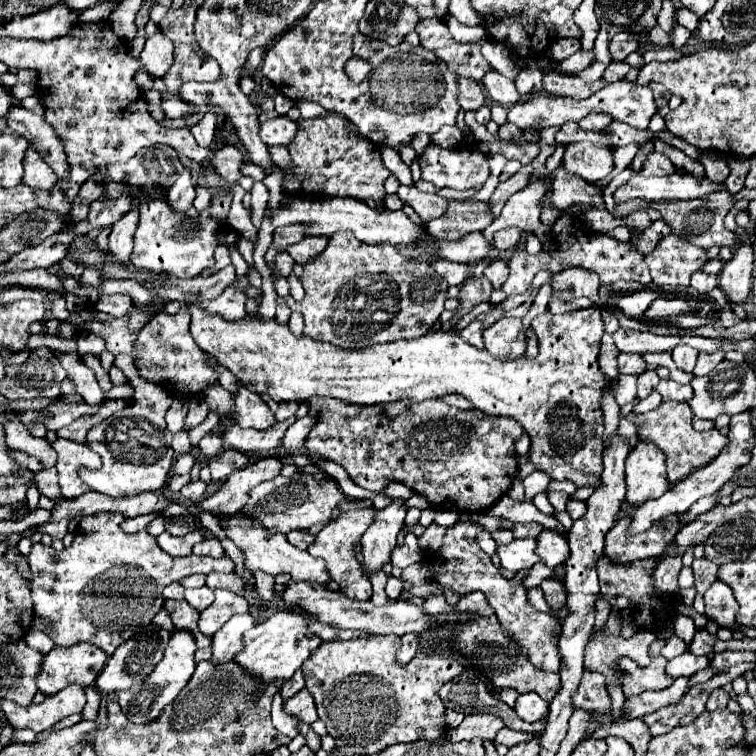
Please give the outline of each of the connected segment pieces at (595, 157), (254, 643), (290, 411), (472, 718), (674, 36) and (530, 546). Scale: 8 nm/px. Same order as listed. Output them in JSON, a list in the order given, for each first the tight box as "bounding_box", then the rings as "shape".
[{"bounding_box":[561,141,613,183],"shape":[[[591,141],[571,143],[569,147],[565,147],[561,165],[569,173],[583,177],[587,183],[593,183],[611,173],[613,149],[607,145],[591,143]]]},{"bounding_box":[235,609,321,681],"shape":[[[277,609],[267,621],[245,631],[245,649],[235,655],[235,661],[243,665],[249,673],[261,677],[263,681],[291,679],[293,673],[309,659],[309,655],[321,645],[317,635],[309,635],[309,619],[303,611]]]},{"bounding_box":[269,401,299,421],"shape":[[[269,401],[269,405],[273,407],[273,411],[275,411],[275,419],[277,419],[277,421],[285,421],[287,417],[295,415],[295,413],[297,413],[297,407],[299,407],[298,402],[273,403],[273,401]]]},{"bounding_box":[449,715,503,741],"shape":[[[467,715],[463,723],[449,731],[449,741],[471,741],[475,737],[479,739],[495,739],[497,731],[503,727],[503,719],[497,715]]]},{"bounding_box":[671,23,691,49],"shape":[[[675,23],[673,31],[671,31],[671,45],[673,45],[675,49],[681,49],[681,47],[687,43],[689,35],[691,35],[691,31],[689,31],[689,29],[685,29],[685,27],[681,27],[681,25],[677,25],[677,23]]]},{"bounding_box":[497,539,539,573],"shape":[[[515,539],[509,545],[497,545],[501,565],[513,573],[525,567],[533,567],[539,561],[539,557],[535,555],[535,543],[535,539]]]}]

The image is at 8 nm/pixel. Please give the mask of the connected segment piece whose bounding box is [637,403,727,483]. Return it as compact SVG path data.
M661 403L657 409L647 411L639 417L639 439L655 443L667 457L667 479L669 483L677 483L685 479L691 471L711 463L721 449L727 445L727 437L721 435L717 429L709 431L695 431L693 429L693 413L687 403Z

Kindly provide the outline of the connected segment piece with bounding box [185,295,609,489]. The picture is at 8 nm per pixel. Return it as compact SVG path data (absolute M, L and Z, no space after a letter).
M195 295L185 297L185 303L189 305L191 313L190 332L195 343L203 351L211 353L223 367L233 371L235 377L255 393L269 393L273 401L305 401L311 395L319 395L335 397L355 405L377 405L391 403L397 399L425 401L431 397L443 397L447 393L459 393L465 395L475 409L487 415L503 415L517 419L531 439L529 461L535 463L537 469L547 471L553 479L571 479L577 487L601 487L601 437L605 429L601 399L609 381L601 373L597 363L601 335L605 329L605 321L599 307L559 315L553 315L547 309L545 313L533 319L530 325L539 341L539 355L497 359L489 355L489 351L465 343L459 337L459 333L443 329L431 331L421 339L373 345L361 351L341 349L333 347L331 343L309 339L307 335L297 337L291 333L287 325L279 323L277 319L265 321L259 315L247 315L241 321L229 323L227 319L221 319L221 315L209 315L209 311L201 311L201 307L197 307L195 301Z

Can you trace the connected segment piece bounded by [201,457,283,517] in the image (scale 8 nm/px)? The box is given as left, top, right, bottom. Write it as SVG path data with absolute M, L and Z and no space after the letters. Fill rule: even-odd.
M263 457L257 459L241 469L237 469L227 481L221 483L221 487L207 497L201 507L207 509L213 515L233 515L245 507L249 499L249 491L253 485L259 485L267 479L273 479L279 475L283 467L283 461L279 457Z

